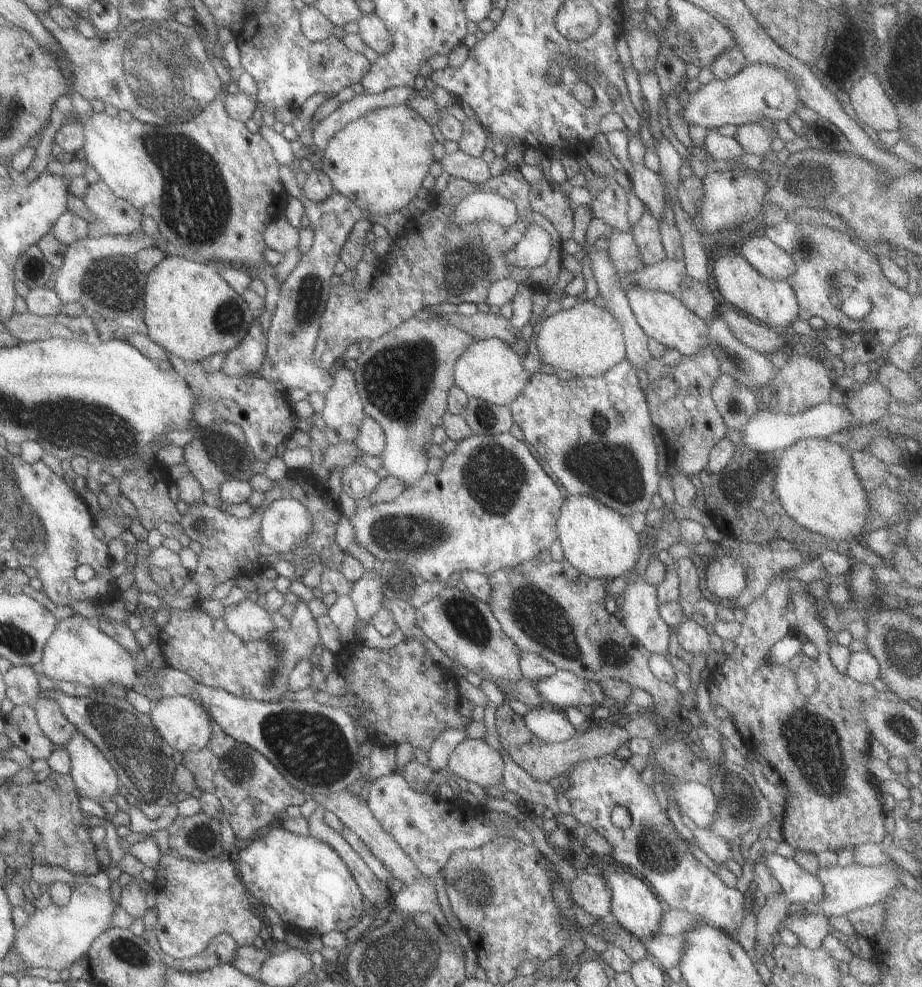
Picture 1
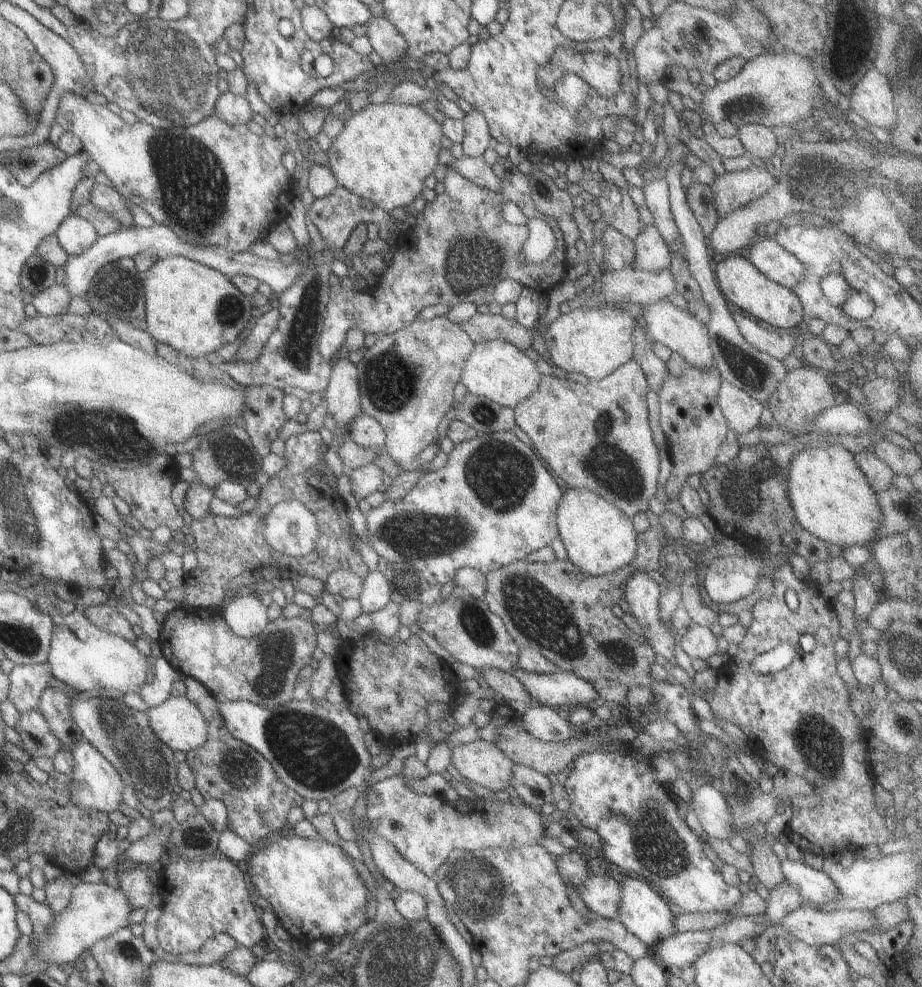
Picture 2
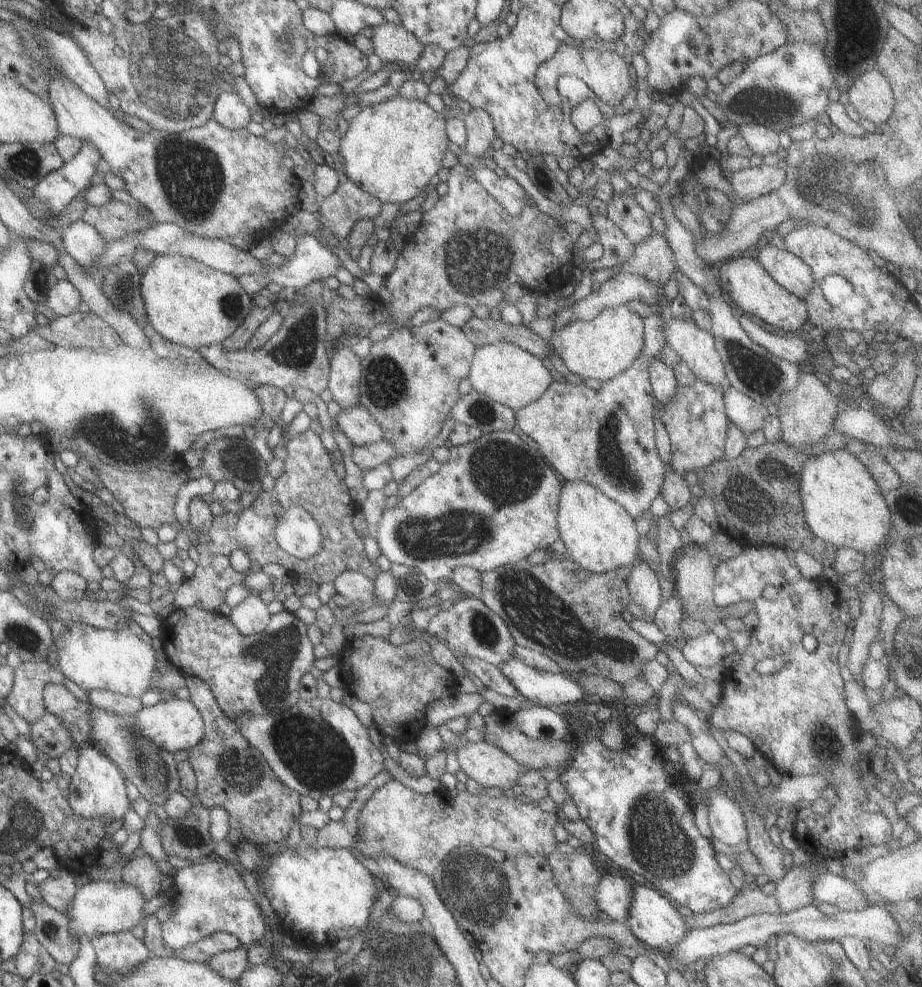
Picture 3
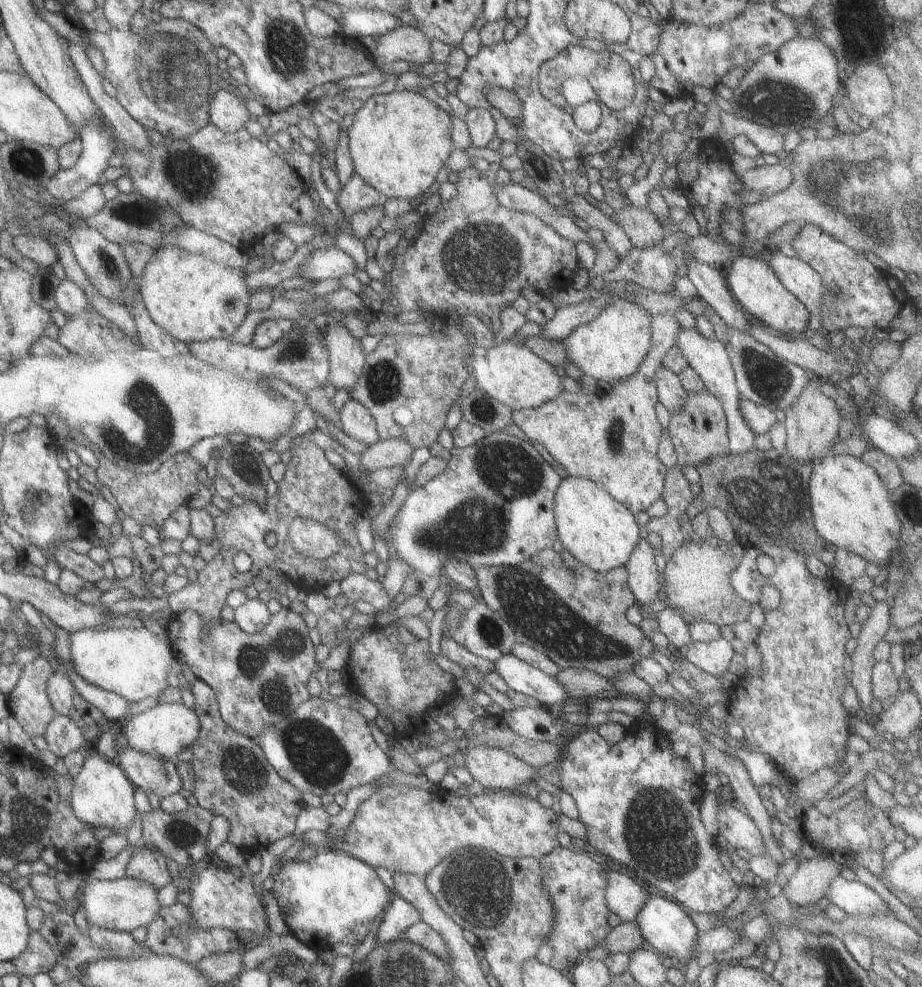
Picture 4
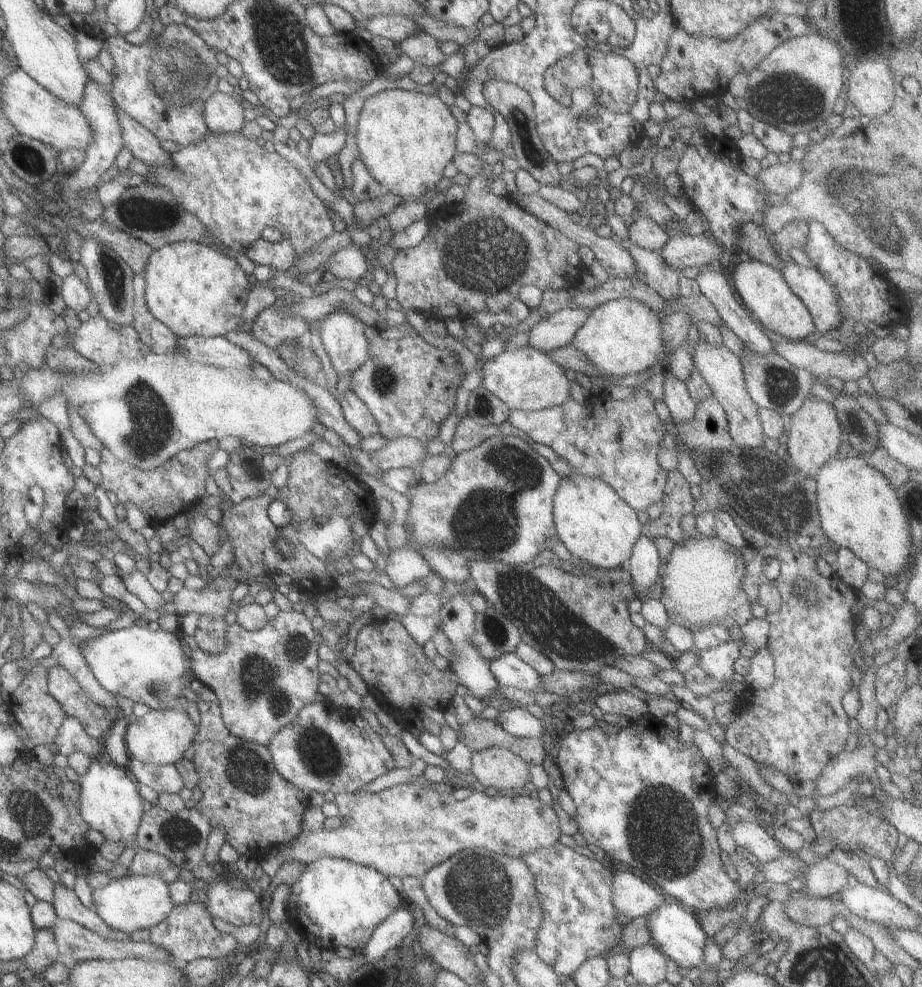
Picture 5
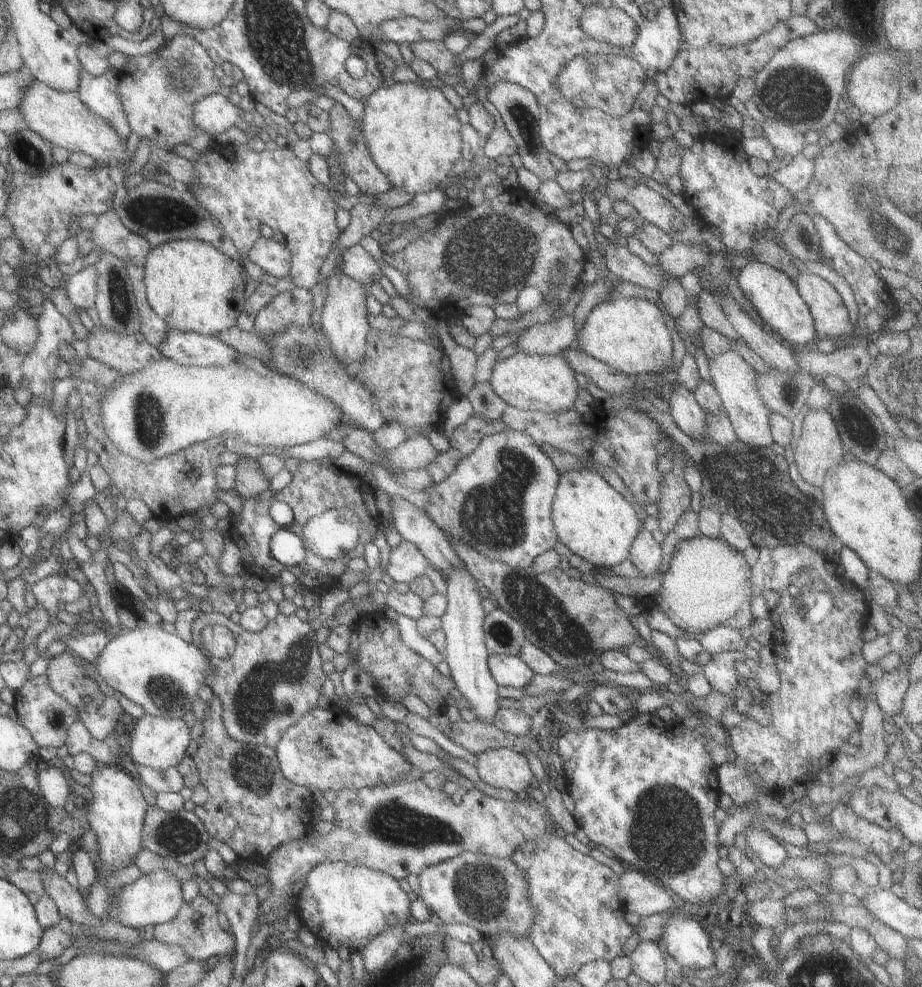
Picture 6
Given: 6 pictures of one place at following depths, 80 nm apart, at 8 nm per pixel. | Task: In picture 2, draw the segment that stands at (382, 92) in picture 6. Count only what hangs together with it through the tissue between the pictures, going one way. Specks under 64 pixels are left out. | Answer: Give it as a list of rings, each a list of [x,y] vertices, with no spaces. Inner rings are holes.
[[[385,101],[374,105],[367,103],[345,120],[339,134],[326,150],[329,170],[338,183],[357,196],[371,201],[376,207],[389,212],[392,208],[407,206],[424,188],[423,180],[437,166],[437,154],[441,150],[442,128],[419,105],[406,105]]]

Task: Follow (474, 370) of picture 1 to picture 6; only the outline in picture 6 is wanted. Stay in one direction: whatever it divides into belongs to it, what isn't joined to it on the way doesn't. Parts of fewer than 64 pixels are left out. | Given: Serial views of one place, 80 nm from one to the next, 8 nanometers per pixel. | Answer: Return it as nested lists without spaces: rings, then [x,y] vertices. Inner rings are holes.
[[[561,351],[551,355],[515,352],[506,359],[494,362],[487,384],[507,407],[538,412],[563,412],[573,406],[581,379],[567,366]]]

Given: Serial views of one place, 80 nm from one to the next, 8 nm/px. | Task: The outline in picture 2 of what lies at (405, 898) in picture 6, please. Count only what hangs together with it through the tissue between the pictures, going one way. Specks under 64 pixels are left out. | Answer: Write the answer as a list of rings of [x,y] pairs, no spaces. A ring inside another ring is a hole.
[[[288,830],[266,840],[265,845],[266,842],[271,845],[261,848],[256,854],[249,854],[241,866],[249,889],[267,900],[277,924],[288,933],[291,942],[306,948],[319,938],[327,942],[333,936],[351,935],[356,928],[368,921],[365,913],[365,904],[369,900],[366,884],[357,874],[350,855],[341,847],[326,843],[317,836],[298,837]]]

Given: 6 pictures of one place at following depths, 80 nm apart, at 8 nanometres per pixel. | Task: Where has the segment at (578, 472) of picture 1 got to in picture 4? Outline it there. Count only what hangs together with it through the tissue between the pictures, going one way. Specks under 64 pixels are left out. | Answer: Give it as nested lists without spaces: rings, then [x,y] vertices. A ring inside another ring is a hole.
[[[652,316],[650,349],[633,374],[623,377],[619,384],[611,384],[609,391],[598,391],[596,396],[562,390],[542,405],[512,409],[510,424],[519,428],[530,442],[539,442],[569,477],[598,482],[633,514],[645,511],[660,498],[666,475],[666,468],[656,457],[662,429],[653,410],[658,401],[653,375],[679,332],[674,316]]]

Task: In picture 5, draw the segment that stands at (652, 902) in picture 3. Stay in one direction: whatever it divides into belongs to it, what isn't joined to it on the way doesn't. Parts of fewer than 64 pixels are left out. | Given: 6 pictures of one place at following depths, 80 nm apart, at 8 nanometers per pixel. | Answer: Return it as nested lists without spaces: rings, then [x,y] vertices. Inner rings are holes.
[[[666,900],[657,909],[645,916],[650,932],[651,944],[657,947],[667,959],[676,962],[679,967],[703,967],[702,950],[707,943],[707,935],[695,922],[694,914],[685,912],[675,901]]]

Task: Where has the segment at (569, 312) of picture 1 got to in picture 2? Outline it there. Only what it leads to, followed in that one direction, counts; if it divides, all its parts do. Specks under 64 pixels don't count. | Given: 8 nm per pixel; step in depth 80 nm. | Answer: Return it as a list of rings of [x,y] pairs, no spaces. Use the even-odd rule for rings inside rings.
[[[576,303],[571,312],[560,313],[541,334],[546,351],[555,366],[568,372],[583,374],[588,379],[602,379],[611,374],[618,366],[632,358],[631,335],[636,320],[615,307],[594,307],[587,309]]]

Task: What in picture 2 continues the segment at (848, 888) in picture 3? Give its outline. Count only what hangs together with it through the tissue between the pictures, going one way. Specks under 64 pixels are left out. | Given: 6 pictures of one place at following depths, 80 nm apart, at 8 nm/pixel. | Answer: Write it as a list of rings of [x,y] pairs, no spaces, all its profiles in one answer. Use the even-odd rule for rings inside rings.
[[[789,859],[780,861],[780,869],[783,881],[796,886],[801,898],[811,906],[834,901],[838,897],[836,884],[823,871]]]

